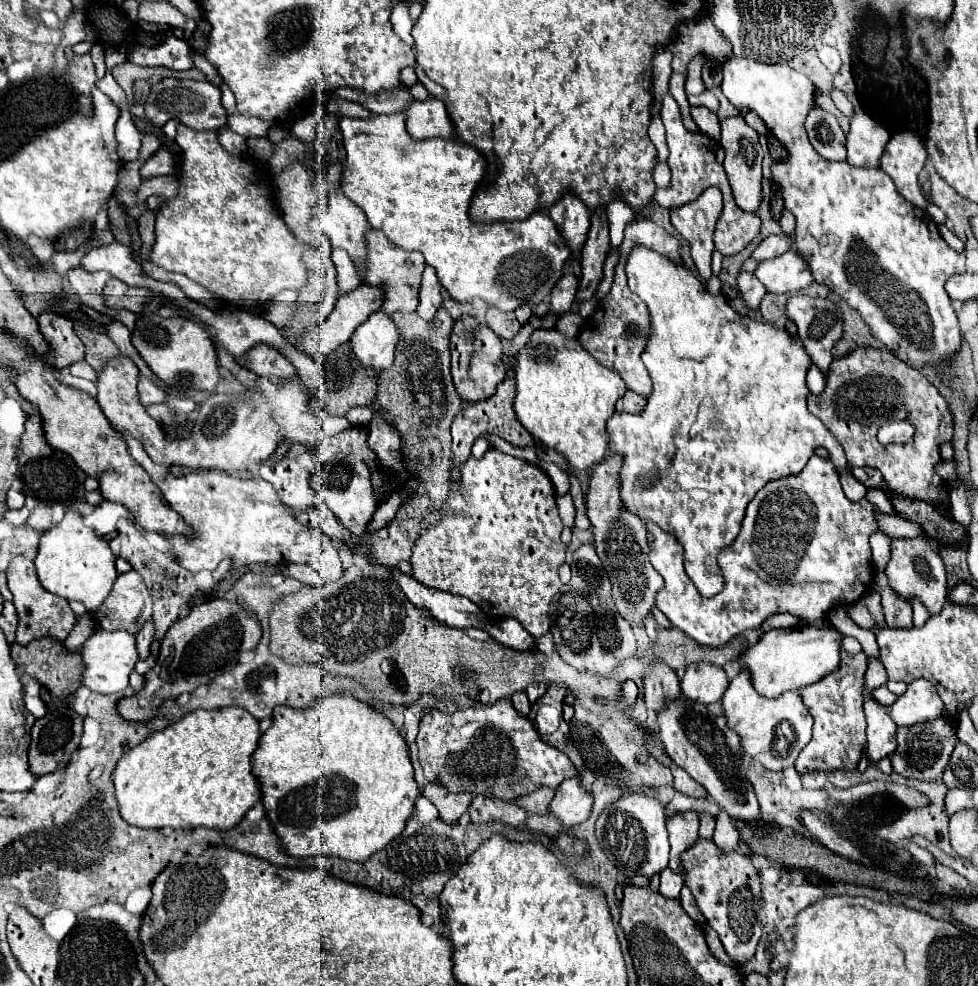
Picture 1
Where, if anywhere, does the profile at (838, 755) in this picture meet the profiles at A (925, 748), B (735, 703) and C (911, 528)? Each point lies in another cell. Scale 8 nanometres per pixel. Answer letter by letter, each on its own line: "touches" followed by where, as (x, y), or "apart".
A: apart
B: touches (812, 724)
C: apart

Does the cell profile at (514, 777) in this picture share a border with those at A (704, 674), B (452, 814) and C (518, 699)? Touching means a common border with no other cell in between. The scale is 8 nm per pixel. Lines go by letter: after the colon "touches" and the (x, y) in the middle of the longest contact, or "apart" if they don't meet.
A: apart
B: touches (451, 789)
C: touches (516, 708)

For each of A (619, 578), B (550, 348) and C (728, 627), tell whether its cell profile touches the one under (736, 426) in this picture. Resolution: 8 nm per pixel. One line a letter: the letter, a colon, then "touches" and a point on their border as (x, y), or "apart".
A: touches (620, 486)
B: touches (606, 430)
C: touches (724, 546)

